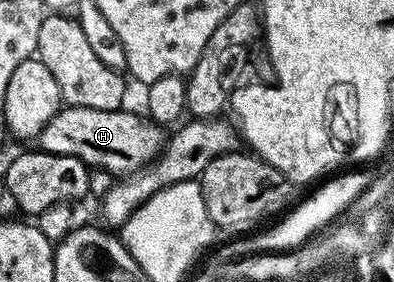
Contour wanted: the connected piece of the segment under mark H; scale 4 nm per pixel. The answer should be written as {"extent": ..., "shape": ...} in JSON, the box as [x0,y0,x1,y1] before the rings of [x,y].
{"extent":[36,105,167,176],"shape":[[[63,105],[44,124],[36,139],[37,149],[46,154],[76,156],[88,168],[107,170],[115,176],[134,174],[158,157],[166,144],[167,131],[161,125],[122,110],[101,110]]]}

